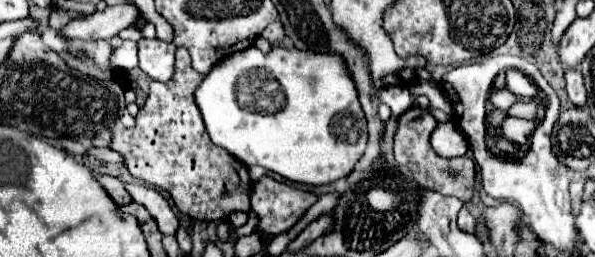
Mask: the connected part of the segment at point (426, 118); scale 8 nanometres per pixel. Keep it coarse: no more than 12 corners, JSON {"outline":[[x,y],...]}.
{"outline":[[409,108],[397,120],[395,160],[415,180],[471,201],[475,164],[441,158],[429,138],[437,120]]}

